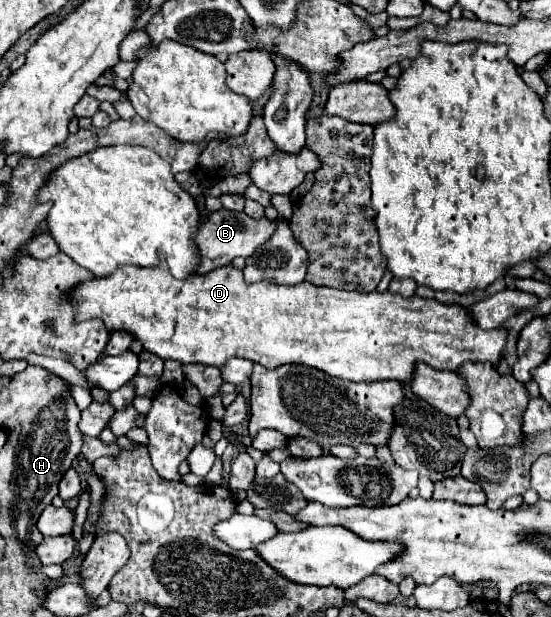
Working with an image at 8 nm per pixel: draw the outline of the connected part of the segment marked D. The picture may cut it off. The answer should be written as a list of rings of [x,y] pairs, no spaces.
[[[232,264],[222,266],[218,270],[212,270],[208,274],[200,274],[198,278],[188,278],[186,282],[174,278],[168,270],[146,270],[140,266],[120,266],[114,274],[110,274],[110,278],[94,278],[90,282],[84,282],[82,286],[78,286],[78,290],[72,290],[72,300],[78,306],[78,314],[76,320],[90,320],[90,318],[102,318],[108,330],[126,330],[132,332],[142,344],[144,350],[164,358],[164,360],[178,360],[180,364],[208,364],[208,366],[218,366],[222,368],[230,358],[248,358],[256,364],[262,364],[270,370],[284,366],[284,364],[304,364],[304,366],[312,366],[318,368],[330,376],[336,378],[344,378],[344,380],[352,380],[352,382],[376,382],[376,380],[400,380],[400,382],[410,382],[416,370],[416,362],[426,362],[434,368],[440,370],[452,370],[458,372],[462,368],[464,362],[490,362],[494,368],[498,368],[500,360],[504,358],[504,348],[506,348],[506,338],[508,338],[508,330],[506,328],[494,328],[494,330],[482,330],[470,316],[470,312],[460,306],[460,304],[442,304],[436,300],[426,300],[420,296],[410,296],[404,298],[400,294],[392,294],[392,292],[366,292],[366,294],[358,294],[358,292],[348,292],[348,290],[336,290],[336,288],[320,288],[314,286],[310,282],[300,282],[296,286],[278,286],[278,284],[270,284],[270,282],[256,282],[256,284],[246,284],[244,282],[244,274],[242,270],[234,268]]]

